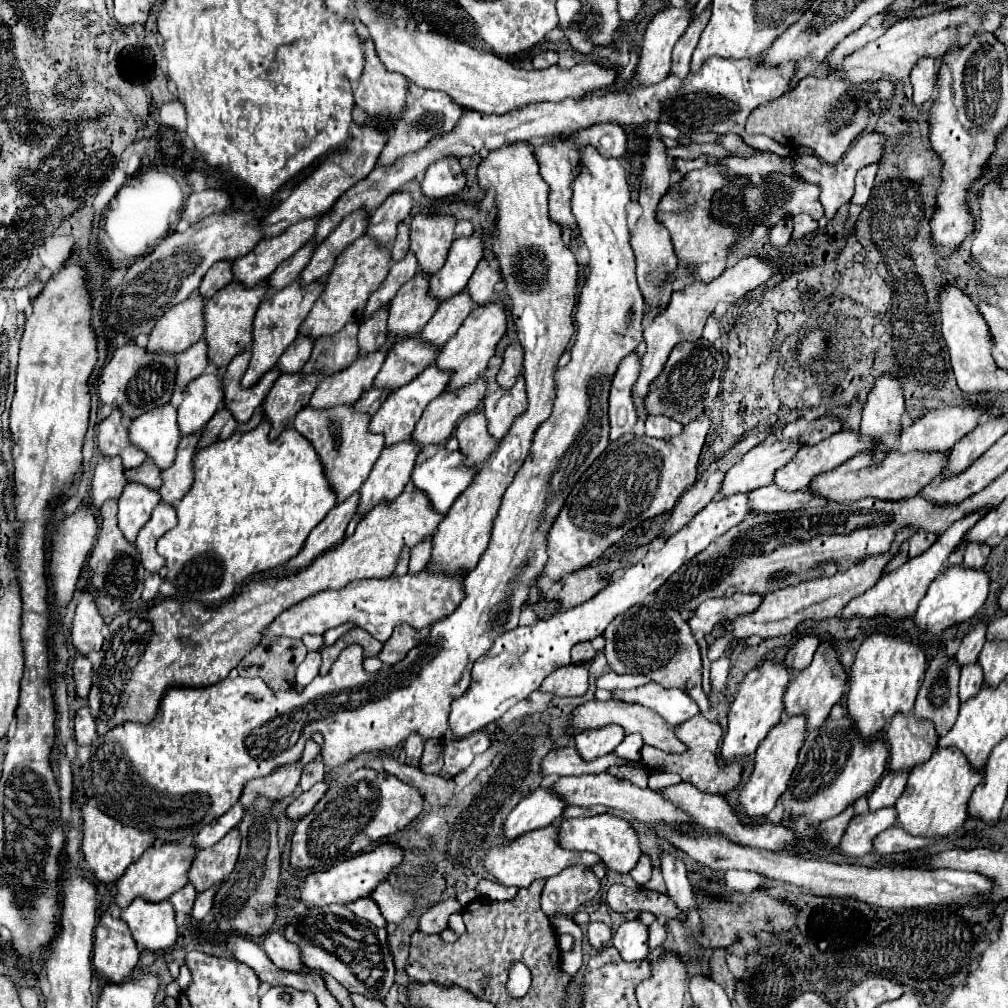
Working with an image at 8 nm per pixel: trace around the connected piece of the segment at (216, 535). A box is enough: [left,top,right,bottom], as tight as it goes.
[158,421,336,603]

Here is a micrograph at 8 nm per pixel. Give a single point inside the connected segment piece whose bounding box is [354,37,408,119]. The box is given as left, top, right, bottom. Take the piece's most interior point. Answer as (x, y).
(379, 92)

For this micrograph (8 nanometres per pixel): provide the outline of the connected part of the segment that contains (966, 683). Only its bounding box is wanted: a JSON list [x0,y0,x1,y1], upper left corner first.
[960,661,984,701]

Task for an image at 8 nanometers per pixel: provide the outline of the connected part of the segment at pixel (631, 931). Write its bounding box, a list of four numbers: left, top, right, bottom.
[612,919,650,961]

